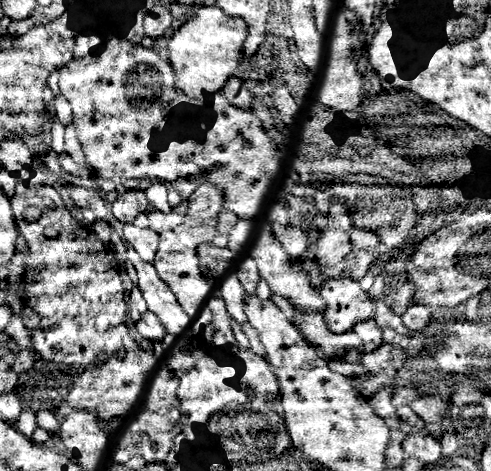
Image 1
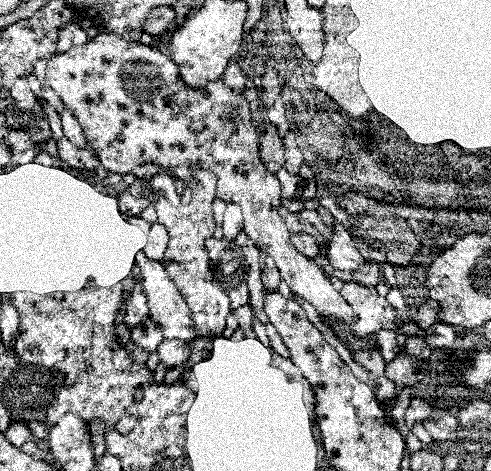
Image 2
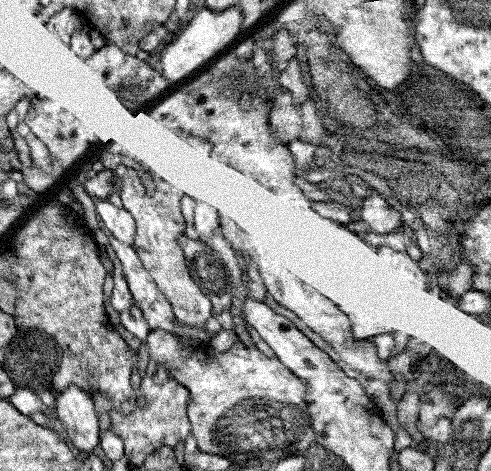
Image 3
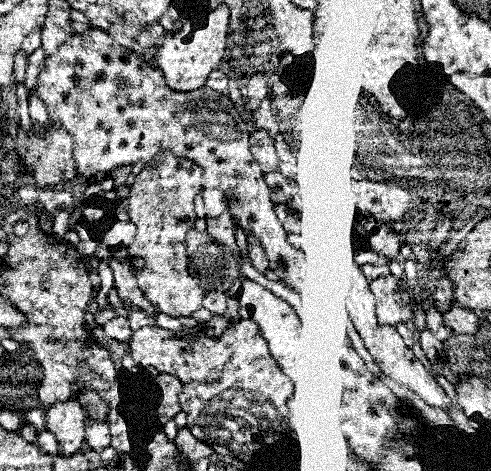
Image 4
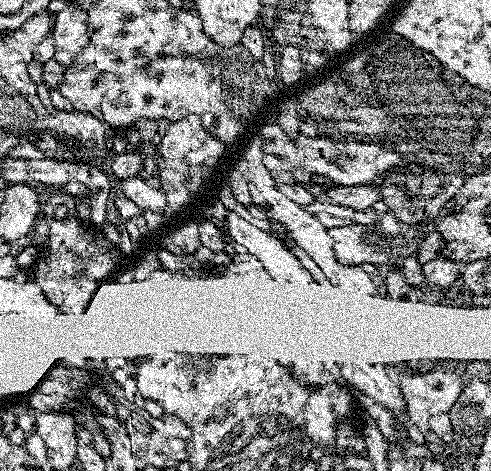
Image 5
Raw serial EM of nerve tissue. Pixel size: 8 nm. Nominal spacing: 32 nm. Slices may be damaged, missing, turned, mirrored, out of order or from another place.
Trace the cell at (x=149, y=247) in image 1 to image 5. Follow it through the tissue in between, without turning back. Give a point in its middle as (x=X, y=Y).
(x=145, y=198)

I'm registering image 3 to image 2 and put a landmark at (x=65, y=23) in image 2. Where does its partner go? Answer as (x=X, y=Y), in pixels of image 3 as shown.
(x=77, y=32)

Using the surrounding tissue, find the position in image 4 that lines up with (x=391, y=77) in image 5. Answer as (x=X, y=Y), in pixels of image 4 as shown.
(x=435, y=124)

